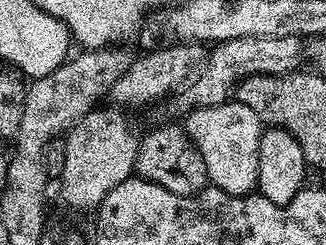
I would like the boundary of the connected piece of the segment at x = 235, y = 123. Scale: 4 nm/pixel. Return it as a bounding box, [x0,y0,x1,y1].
[184,98,263,195]

